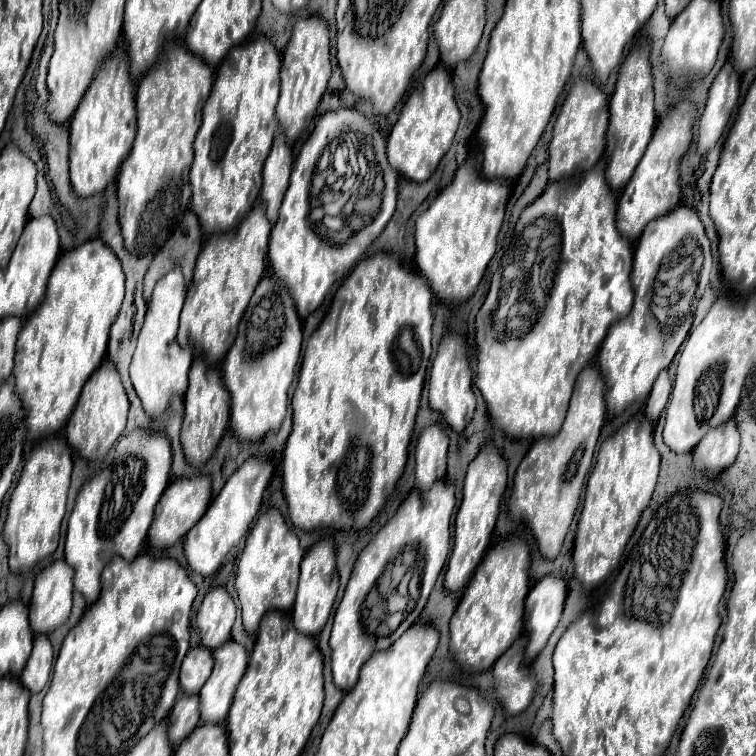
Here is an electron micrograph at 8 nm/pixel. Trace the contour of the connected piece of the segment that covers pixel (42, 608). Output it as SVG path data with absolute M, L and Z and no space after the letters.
M56 560L36 576L30 600L30 626L34 634L52 632L68 620L72 578L74 570L64 560Z

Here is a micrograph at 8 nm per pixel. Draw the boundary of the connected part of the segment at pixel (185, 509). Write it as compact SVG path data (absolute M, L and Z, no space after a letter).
M190 476L190 478L178 478L174 480L166 492L162 494L158 506L156 506L156 518L148 530L148 542L156 548L170 548L176 544L180 538L186 536L186 532L202 518L210 504L210 476Z

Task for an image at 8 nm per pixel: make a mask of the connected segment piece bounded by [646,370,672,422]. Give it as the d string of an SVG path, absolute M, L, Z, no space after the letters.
M662 370L658 374L654 386L652 386L652 392L650 392L650 398L648 398L648 404L646 404L646 416L652 418L654 422L662 414L662 410L668 402L670 390L672 390L672 382L670 382L670 376L668 376L668 370Z

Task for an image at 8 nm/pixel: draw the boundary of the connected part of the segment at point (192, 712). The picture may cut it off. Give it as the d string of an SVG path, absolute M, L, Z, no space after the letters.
M180 696L172 708L170 714L170 742L174 746L178 746L182 742L182 738L186 738L186 734L190 734L190 730L194 730L200 722L200 702L198 696Z

